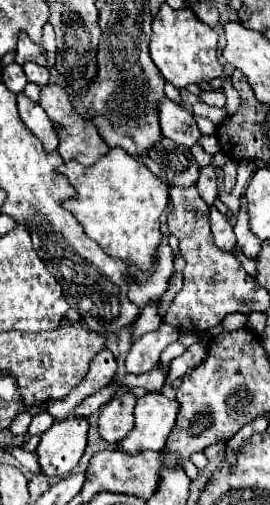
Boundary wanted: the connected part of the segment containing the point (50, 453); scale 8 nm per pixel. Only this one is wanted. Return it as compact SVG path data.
M68 417L64 421L54 421L50 431L42 435L36 447L38 463L44 475L66 475L78 465L86 449L88 427L88 417Z

